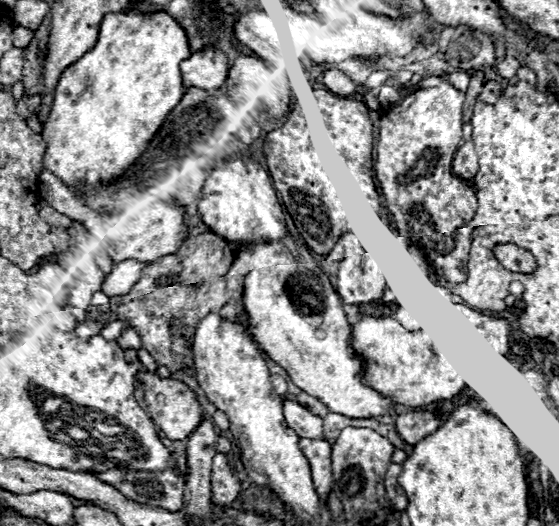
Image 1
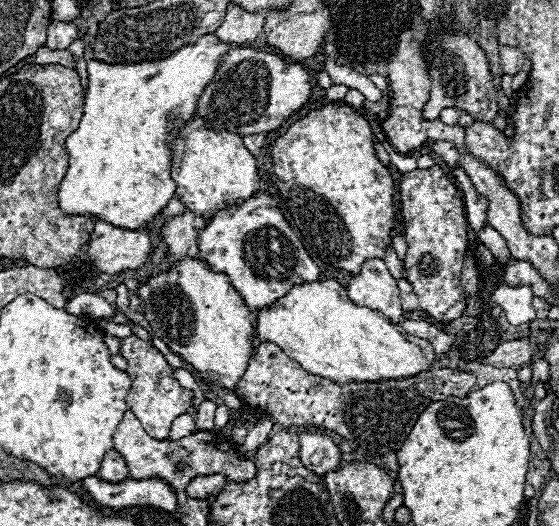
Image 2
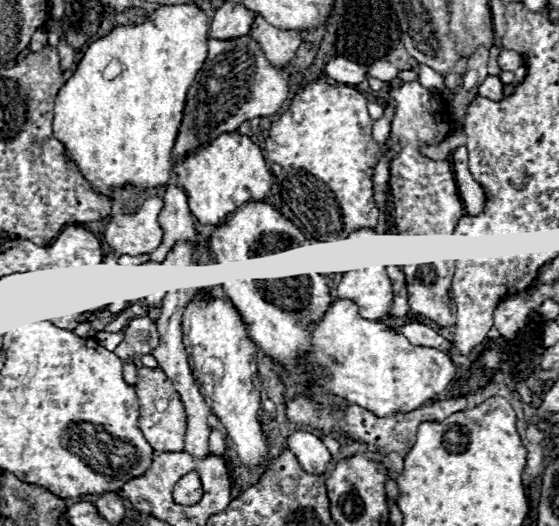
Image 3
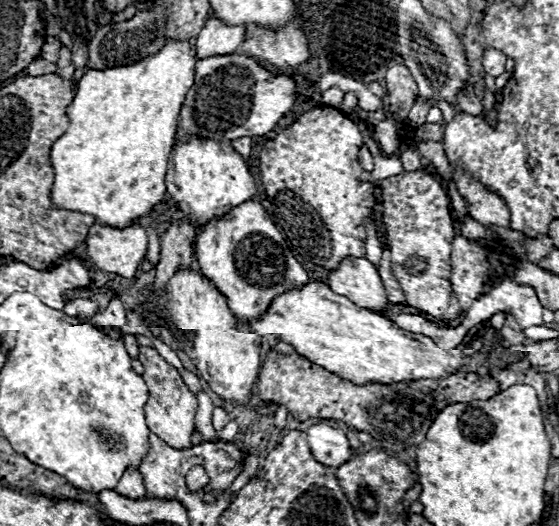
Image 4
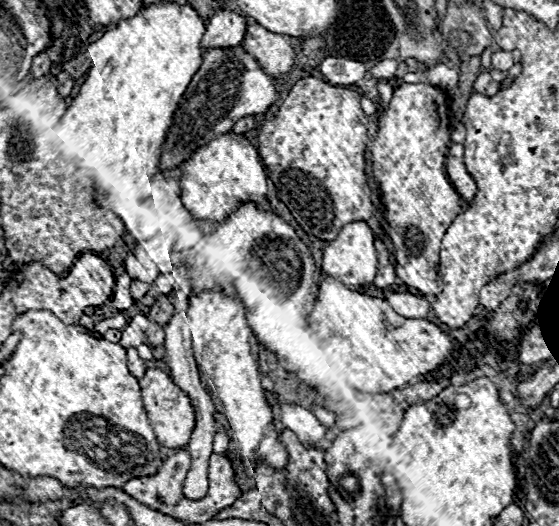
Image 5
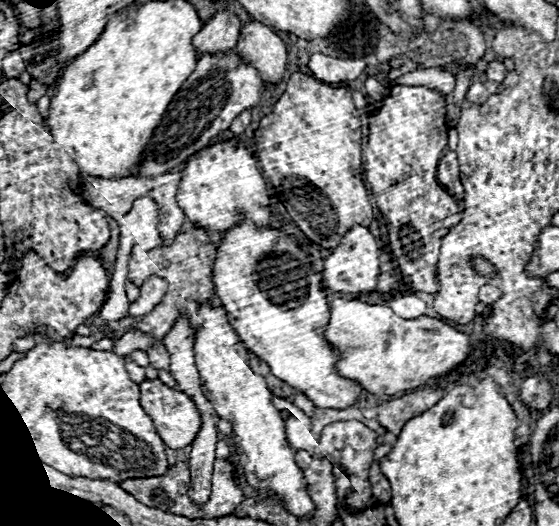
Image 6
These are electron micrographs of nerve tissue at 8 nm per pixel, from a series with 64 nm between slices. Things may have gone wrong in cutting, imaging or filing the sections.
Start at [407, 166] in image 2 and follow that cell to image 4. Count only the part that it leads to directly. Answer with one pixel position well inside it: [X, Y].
[384, 166]

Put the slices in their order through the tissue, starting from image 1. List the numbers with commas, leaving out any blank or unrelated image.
1, 6, 5, 3, 4, 2

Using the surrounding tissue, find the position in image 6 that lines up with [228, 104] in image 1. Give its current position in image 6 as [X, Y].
[233, 77]

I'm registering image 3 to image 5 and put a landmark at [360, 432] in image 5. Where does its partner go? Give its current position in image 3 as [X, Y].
[359, 452]

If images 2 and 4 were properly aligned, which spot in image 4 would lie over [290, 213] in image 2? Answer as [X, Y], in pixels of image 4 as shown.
[277, 217]

